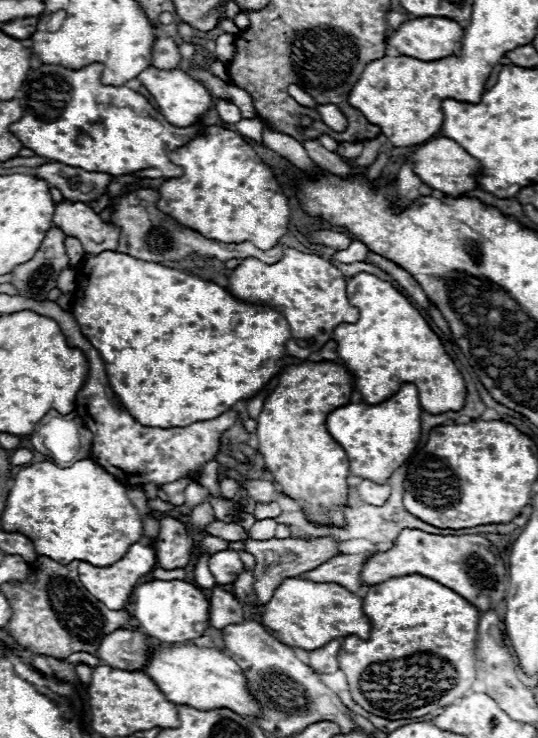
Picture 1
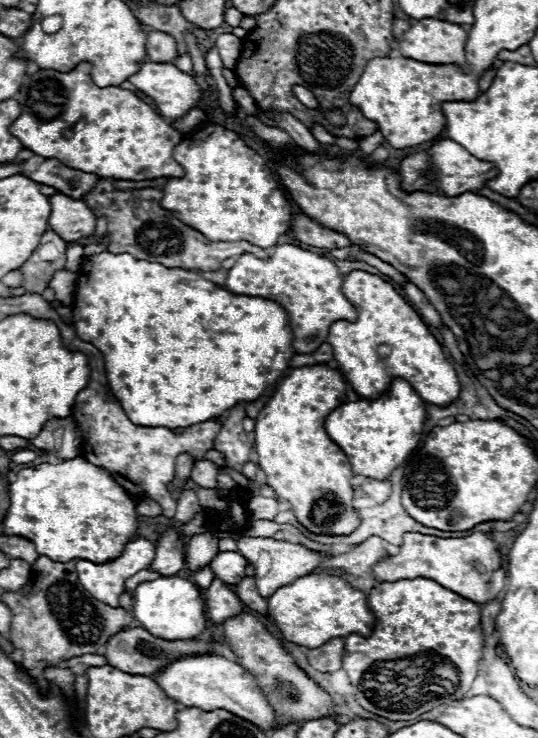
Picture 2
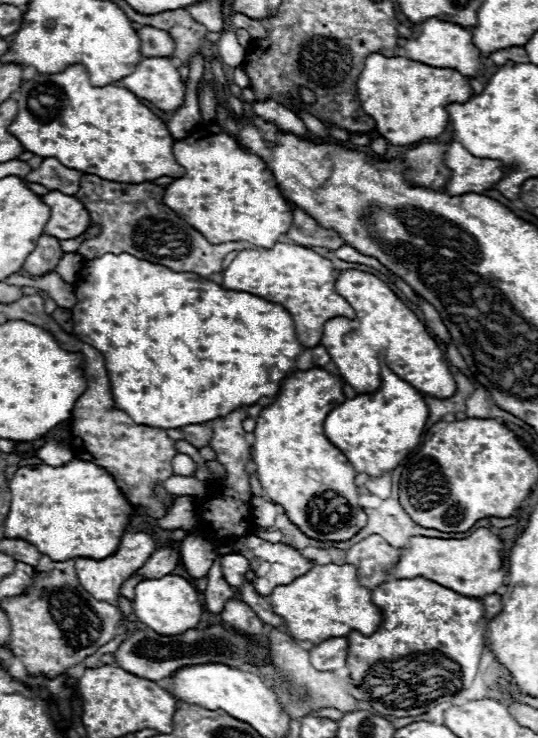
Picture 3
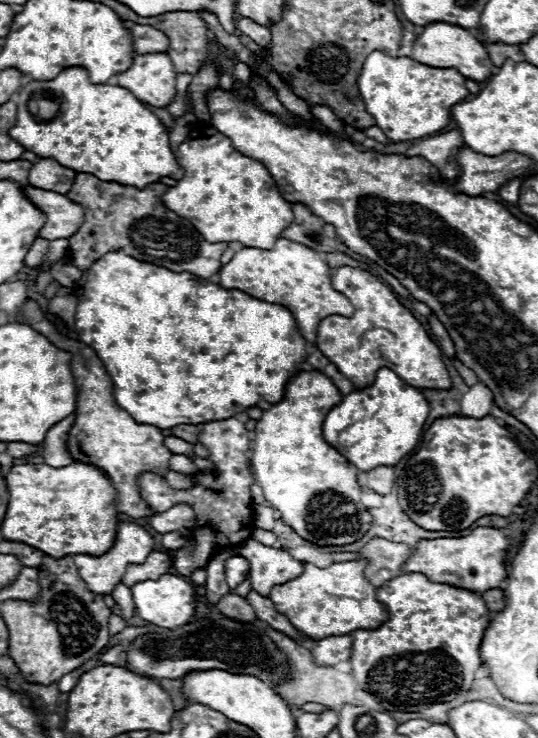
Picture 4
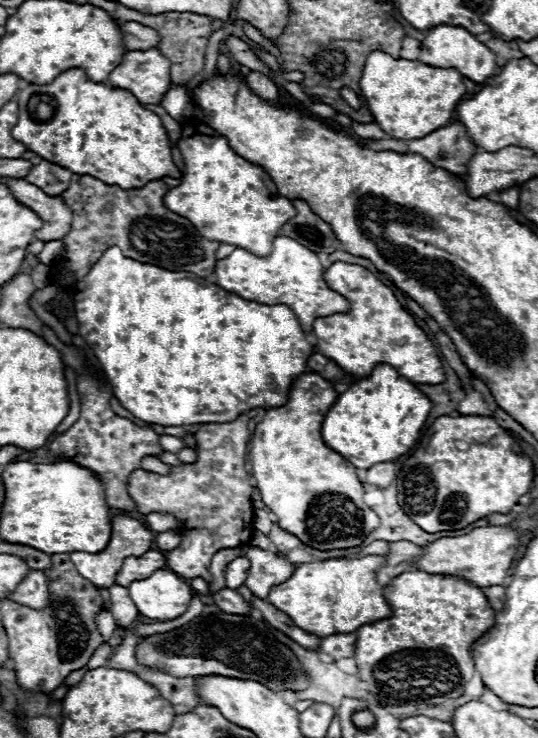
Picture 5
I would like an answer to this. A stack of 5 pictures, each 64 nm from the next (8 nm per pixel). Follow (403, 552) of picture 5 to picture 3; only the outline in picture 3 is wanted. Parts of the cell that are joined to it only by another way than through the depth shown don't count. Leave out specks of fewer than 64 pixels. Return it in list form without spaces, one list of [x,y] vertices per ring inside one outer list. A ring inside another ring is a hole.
[[[372,534],[346,550],[346,564],[356,566],[358,582],[370,590],[388,580],[386,570],[390,570],[398,562],[398,558],[400,550],[390,546],[378,534]]]

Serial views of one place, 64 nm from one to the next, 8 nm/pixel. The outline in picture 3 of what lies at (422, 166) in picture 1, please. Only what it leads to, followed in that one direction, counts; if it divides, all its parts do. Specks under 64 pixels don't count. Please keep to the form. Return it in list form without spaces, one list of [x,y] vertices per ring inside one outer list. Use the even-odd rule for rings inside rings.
[[[452,142],[444,154],[444,164],[452,170],[450,180],[446,184],[446,192],[450,196],[460,196],[466,192],[482,194],[490,190],[504,174],[502,162],[476,158],[458,142]]]

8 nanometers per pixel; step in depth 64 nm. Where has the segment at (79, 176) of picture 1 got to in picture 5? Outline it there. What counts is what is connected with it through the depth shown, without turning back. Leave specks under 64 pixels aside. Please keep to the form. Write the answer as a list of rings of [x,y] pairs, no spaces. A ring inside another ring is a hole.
[[[42,160],[40,164],[32,166],[32,170],[26,176],[26,182],[32,182],[34,186],[38,186],[40,190],[44,190],[50,196],[58,196],[64,190],[68,190],[70,178],[72,178],[72,172],[68,168]]]

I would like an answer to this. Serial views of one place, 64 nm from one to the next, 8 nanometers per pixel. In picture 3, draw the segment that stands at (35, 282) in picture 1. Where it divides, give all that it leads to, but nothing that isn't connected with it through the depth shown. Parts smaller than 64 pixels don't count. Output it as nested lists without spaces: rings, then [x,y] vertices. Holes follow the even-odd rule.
[[[42,234],[36,242],[34,252],[30,252],[30,256],[26,258],[22,270],[32,276],[44,276],[58,266],[62,256],[64,252],[60,248],[60,240],[56,240],[54,236]]]

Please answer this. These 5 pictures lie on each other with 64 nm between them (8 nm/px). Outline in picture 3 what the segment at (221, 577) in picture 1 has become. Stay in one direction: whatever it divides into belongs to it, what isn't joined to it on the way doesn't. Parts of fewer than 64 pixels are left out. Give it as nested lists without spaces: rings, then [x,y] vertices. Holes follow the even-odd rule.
[[[224,554],[222,560],[220,560],[220,566],[222,566],[224,580],[230,586],[240,586],[246,580],[244,574],[250,570],[248,560],[244,556],[240,556],[240,554]]]

